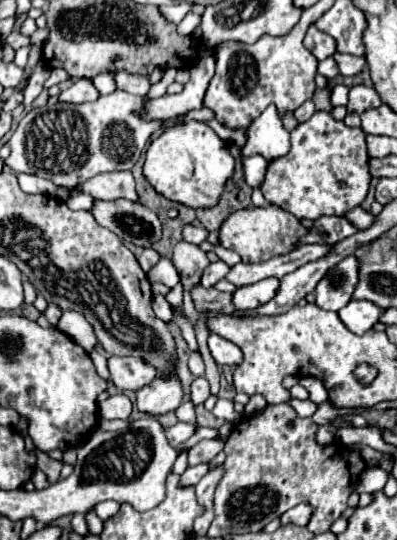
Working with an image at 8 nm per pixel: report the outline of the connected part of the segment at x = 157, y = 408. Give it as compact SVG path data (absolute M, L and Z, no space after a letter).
M176 373L170 377L156 377L138 391L138 411L148 415L164 415L182 403L184 391Z

